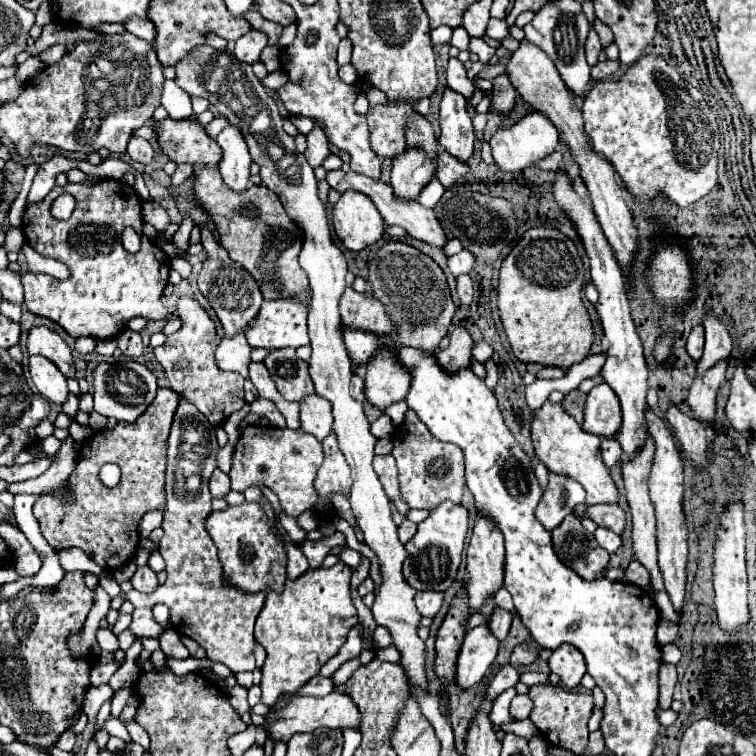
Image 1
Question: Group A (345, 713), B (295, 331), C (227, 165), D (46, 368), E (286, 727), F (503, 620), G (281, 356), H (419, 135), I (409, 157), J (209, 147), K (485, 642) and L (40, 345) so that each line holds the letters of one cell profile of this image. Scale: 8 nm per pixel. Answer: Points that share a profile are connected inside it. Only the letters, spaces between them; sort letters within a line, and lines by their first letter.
A E
B
C
D
F
G
H
I
J
K
L

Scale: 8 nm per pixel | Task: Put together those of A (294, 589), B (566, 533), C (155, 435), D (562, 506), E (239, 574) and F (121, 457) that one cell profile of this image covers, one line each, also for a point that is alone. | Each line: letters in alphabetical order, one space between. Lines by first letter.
A
B
C F
D
E

